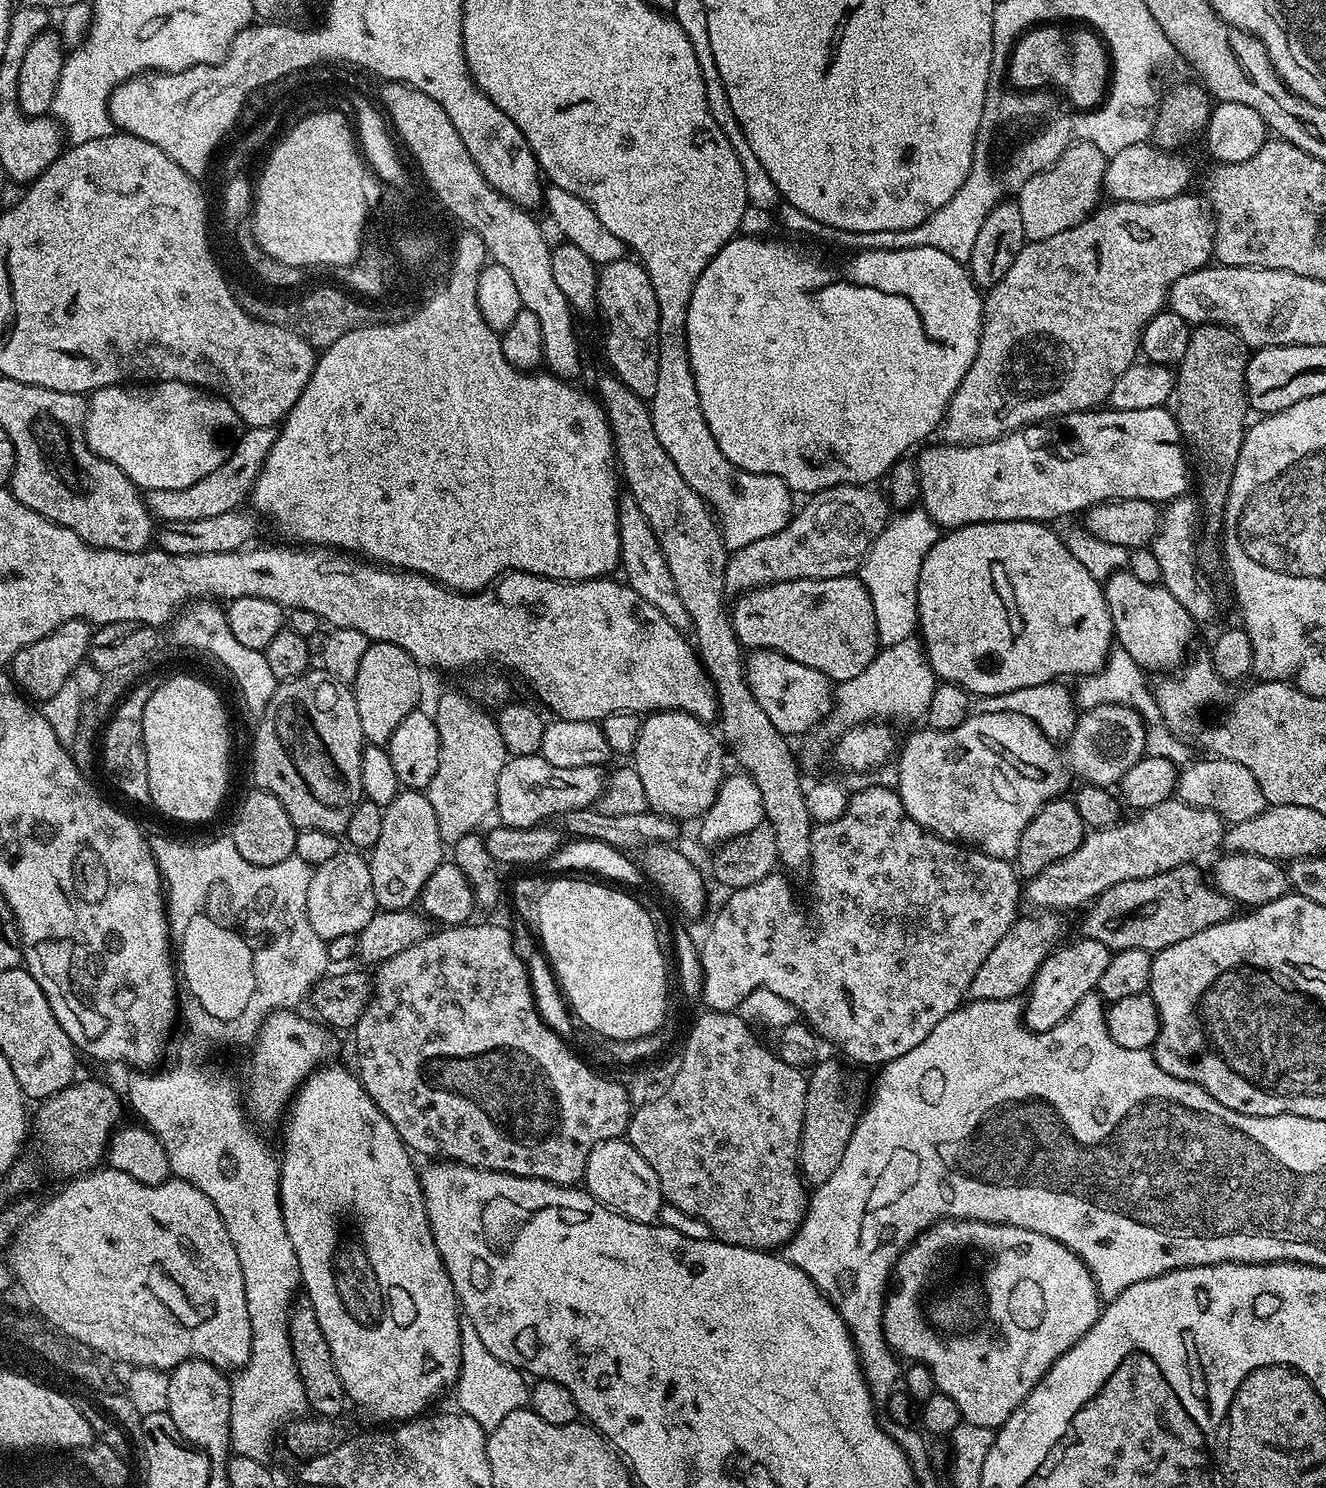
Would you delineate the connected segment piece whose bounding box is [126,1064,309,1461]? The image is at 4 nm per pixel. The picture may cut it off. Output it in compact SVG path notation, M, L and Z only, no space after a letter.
M176 1064L173 1068L144 1070L128 1084L126 1100L137 1112L139 1119L166 1146L166 1158L170 1158L170 1170L177 1180L190 1182L218 1210L224 1219L230 1242L238 1250L238 1266L242 1266L246 1286L246 1306L250 1310L252 1331L252 1353L243 1368L235 1373L231 1381L229 1434L231 1451L238 1456L265 1459L272 1448L272 1439L289 1422L303 1417L309 1411L306 1390L294 1362L292 1343L288 1337L288 1318L300 1283L300 1267L294 1254L294 1246L286 1234L286 1226L280 1209L280 1165L277 1157L268 1153L260 1141L257 1129L250 1123L242 1103L242 1092L224 1072L208 1069L204 1064Z

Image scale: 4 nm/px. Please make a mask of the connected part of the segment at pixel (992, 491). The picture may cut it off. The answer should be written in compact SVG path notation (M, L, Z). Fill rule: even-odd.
M1108 406L1103 410L1072 412L1053 419L1047 426L1033 424L985 444L937 442L918 456L919 499L932 521L944 530L995 520L1053 522L1075 512L1083 514L1092 505L1107 504L1109 500L1167 502L1185 495L1190 488L1190 464L1188 468L1185 449L1176 445L1181 440L1175 415L1167 407L1118 410Z

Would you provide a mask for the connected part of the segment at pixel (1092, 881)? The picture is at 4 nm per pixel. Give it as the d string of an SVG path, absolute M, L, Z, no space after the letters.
M1179 798L1163 800L1133 816L1133 820L1126 818L1109 828L1089 831L1074 854L1031 877L1026 884L1027 903L1029 900L1036 910L1083 909L1118 882L1150 878L1179 864L1199 861L1199 856L1206 855L1211 848L1221 847L1226 831L1225 821L1217 812L1190 806Z

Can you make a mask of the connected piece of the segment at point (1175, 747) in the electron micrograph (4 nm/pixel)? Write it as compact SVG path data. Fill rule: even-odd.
M1118 646L1109 651L1104 667L1100 671L1079 679L1077 683L1079 686L1075 689L1074 697L1076 702L1086 710L1104 704L1120 704L1135 709L1143 717L1145 725L1148 727L1147 755L1165 757L1177 766L1192 763L1197 757L1197 749L1183 737L1173 735L1169 727L1164 724L1155 693L1149 685L1146 686L1144 676L1146 677L1145 669L1137 666L1134 658L1131 658L1124 648Z

